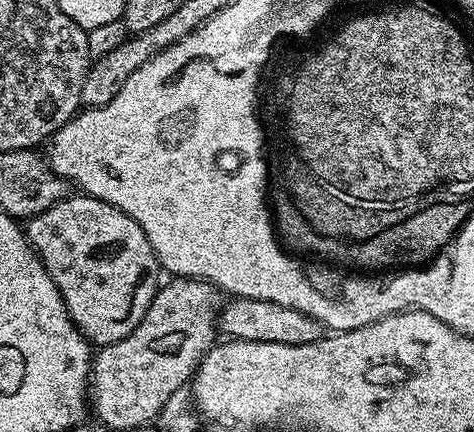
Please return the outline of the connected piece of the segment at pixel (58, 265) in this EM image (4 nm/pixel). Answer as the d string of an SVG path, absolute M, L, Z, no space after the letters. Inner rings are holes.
M71 193L68 194L67 198L62 199L60 203L54 203L49 209L32 215L30 219L26 220L25 234L27 240L31 242L31 248L39 254L43 268L49 273L49 277L53 277L53 281L63 298L63 304L67 306L67 312L71 314L71 322L84 335L88 343L96 348L104 347L113 341L121 341L121 337L129 337L129 333L133 333L133 329L137 329L137 321L141 321L141 317L145 317L155 292L161 286L161 278L159 279L159 275L161 276L161 264L159 258L155 256L153 245L149 245L149 237L145 237L145 229L141 229L141 225L137 225L137 221L133 221L133 217L129 217L129 213L121 213L121 209L117 209L100 199L95 199L91 195Z

